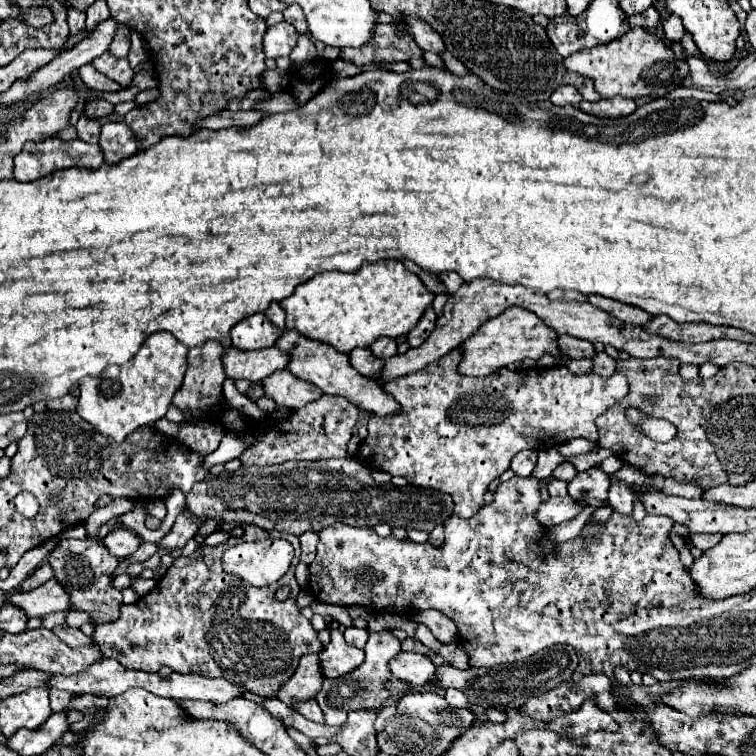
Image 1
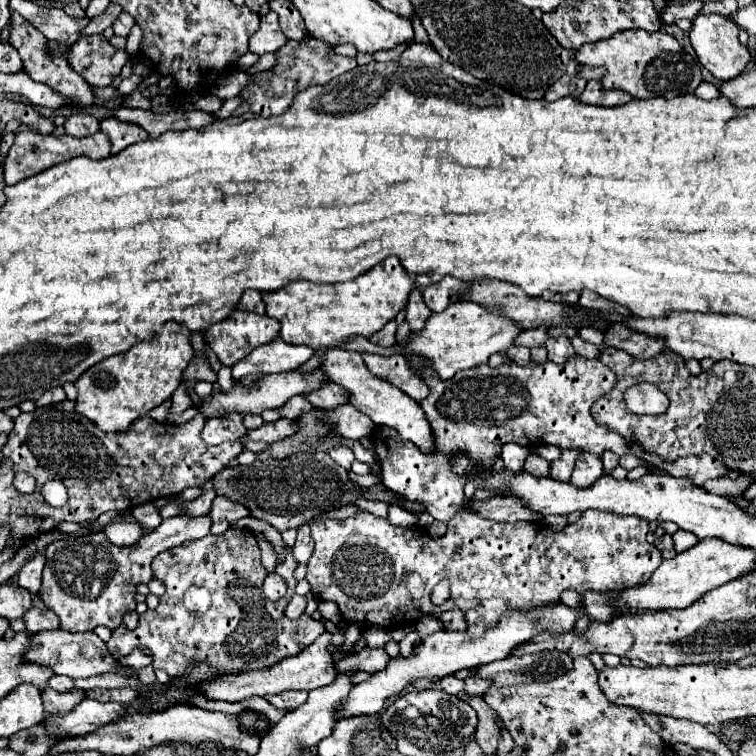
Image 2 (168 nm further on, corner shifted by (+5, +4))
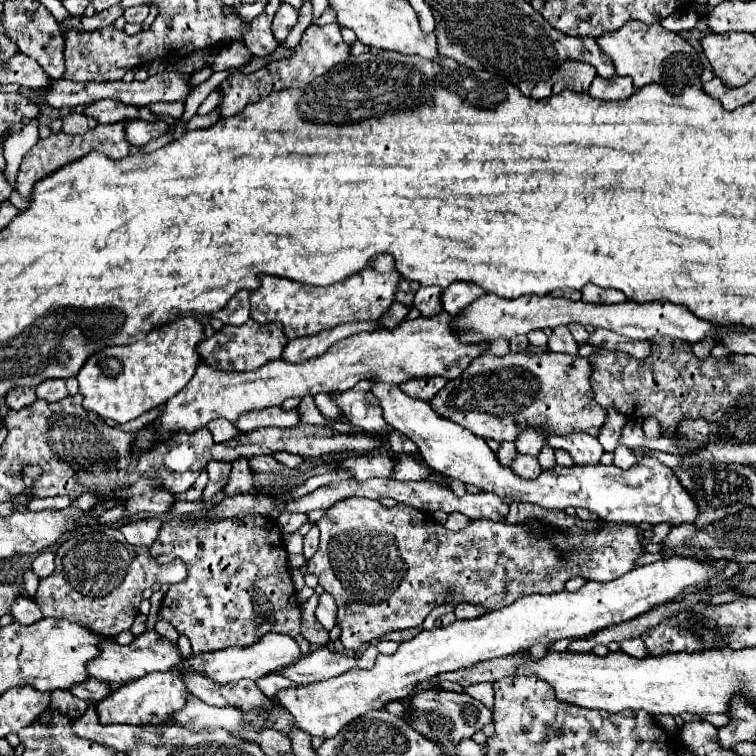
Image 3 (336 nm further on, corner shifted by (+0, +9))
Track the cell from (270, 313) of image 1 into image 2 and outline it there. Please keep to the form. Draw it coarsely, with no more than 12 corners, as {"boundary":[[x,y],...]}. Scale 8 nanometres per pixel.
{"boundary":[[245,291],[237,309],[257,315],[265,313],[259,291]]}

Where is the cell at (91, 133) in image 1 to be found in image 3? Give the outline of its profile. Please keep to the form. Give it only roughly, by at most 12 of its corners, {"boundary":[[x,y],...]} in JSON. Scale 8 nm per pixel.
{"boundary":[[82,112],[68,114],[62,124],[64,134],[84,134],[96,120]]}

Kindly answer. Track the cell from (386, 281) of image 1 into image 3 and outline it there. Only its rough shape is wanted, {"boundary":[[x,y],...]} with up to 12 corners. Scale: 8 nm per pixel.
{"boundary":[[392,256],[332,286],[262,274],[250,318],[288,340],[376,320],[394,302]]}

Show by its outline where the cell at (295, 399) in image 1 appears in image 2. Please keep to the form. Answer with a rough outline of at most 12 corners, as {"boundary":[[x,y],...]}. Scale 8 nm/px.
{"boundary":[[323,383],[303,397],[319,409],[347,403],[335,383]]}

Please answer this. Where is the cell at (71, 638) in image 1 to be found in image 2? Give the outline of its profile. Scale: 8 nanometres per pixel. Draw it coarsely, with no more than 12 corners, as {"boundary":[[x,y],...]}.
{"boundary":[[29,609],[25,625],[31,633],[59,629],[51,609]]}

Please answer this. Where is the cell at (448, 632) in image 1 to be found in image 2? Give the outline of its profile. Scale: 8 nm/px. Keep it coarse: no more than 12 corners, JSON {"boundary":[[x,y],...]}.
{"boundary":[[457,609],[433,613],[443,623],[445,631],[465,631],[463,613]]}

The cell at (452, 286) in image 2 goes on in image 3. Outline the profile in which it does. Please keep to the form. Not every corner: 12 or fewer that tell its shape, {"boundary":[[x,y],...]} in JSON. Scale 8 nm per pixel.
{"boundary":[[476,284],[444,290],[444,310],[456,316],[484,290]]}

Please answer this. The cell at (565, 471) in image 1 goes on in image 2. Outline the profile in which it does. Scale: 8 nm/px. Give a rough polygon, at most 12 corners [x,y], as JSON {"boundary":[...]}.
{"boundary":[[539,455],[525,461],[525,471],[533,477],[547,477],[551,463]]}

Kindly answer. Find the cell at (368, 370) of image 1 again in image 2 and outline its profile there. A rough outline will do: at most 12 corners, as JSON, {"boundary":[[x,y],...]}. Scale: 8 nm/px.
{"boundary":[[361,353],[375,377],[395,385],[415,401],[429,393],[403,355]]}

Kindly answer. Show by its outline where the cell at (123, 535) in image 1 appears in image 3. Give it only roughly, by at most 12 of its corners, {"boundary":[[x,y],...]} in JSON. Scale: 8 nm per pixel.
{"boundary":[[128,520],[120,530],[128,544],[152,546],[162,520]]}

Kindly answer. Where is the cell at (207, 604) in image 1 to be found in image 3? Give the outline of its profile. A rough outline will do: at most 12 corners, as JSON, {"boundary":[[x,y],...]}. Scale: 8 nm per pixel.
{"boundary":[[176,516],[150,554],[186,580],[158,618],[194,654],[300,644],[274,518]]}

